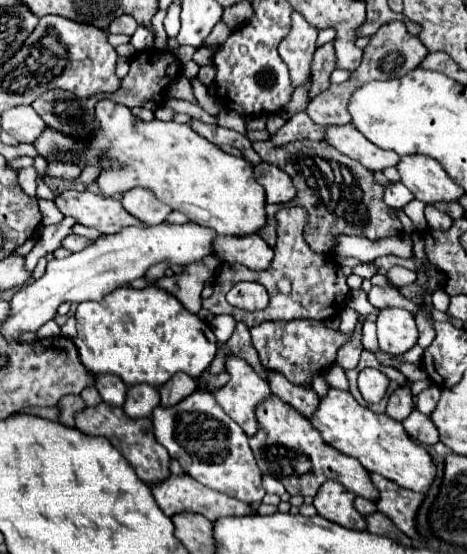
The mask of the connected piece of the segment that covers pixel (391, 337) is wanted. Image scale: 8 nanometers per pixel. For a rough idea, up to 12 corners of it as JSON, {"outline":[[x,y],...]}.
{"outline":[[403,308],[377,316],[379,348],[405,354],[417,344],[415,316]]}

